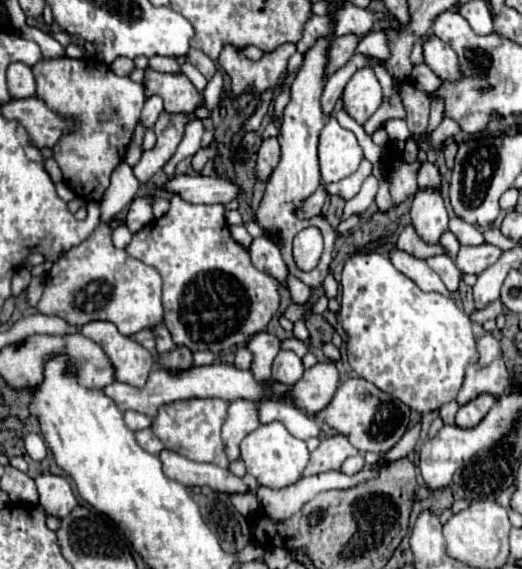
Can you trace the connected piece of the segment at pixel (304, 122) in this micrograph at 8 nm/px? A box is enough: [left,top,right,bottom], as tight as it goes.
[256,37,334,287]

